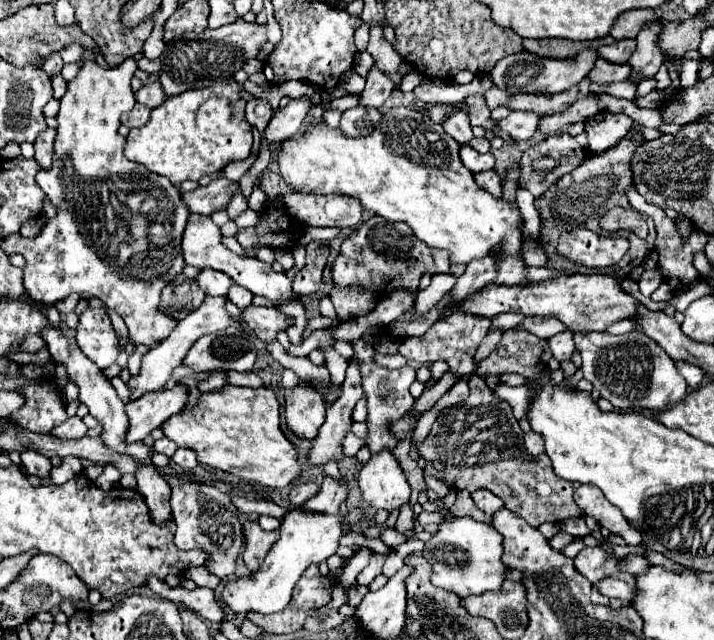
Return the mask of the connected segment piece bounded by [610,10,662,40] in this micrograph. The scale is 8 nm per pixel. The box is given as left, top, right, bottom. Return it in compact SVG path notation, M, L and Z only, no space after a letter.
M630 10L622 16L618 16L618 22L614 22L610 34L616 40L624 40L624 38L636 38L636 34L646 26L646 24L654 24L654 22L662 22L662 18L656 16L654 10Z

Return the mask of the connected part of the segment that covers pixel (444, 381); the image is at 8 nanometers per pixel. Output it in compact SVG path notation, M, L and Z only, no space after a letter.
M446 372L446 374L444 374L444 376L442 376L434 386L432 386L432 388L424 390L422 396L414 402L414 404L418 406L418 410L422 410L422 412L430 410L430 408L436 404L436 400L438 400L438 398L440 398L440 396L442 396L442 394L444 394L444 392L446 392L446 390L448 390L456 380L458 380L458 378L460 378L458 374L452 374L452 372L448 374L448 372Z

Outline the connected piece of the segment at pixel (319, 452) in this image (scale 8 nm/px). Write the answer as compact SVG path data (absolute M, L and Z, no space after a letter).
M350 364L346 370L346 380L342 384L342 394L336 402L332 402L326 410L326 422L322 424L318 436L314 438L314 446L308 454L312 466L324 466L330 458L342 458L342 438L350 430L352 424L352 410L356 402L362 398L362 384L360 384L360 370L358 366Z

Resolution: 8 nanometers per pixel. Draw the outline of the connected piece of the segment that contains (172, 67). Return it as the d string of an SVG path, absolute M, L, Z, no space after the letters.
M242 18L218 30L206 28L202 34L186 32L166 44L160 58L162 62L160 82L168 96L176 96L192 88L206 88L218 82L228 82L246 60L258 56L264 44L266 44L266 24L262 26L256 22L246 22Z

